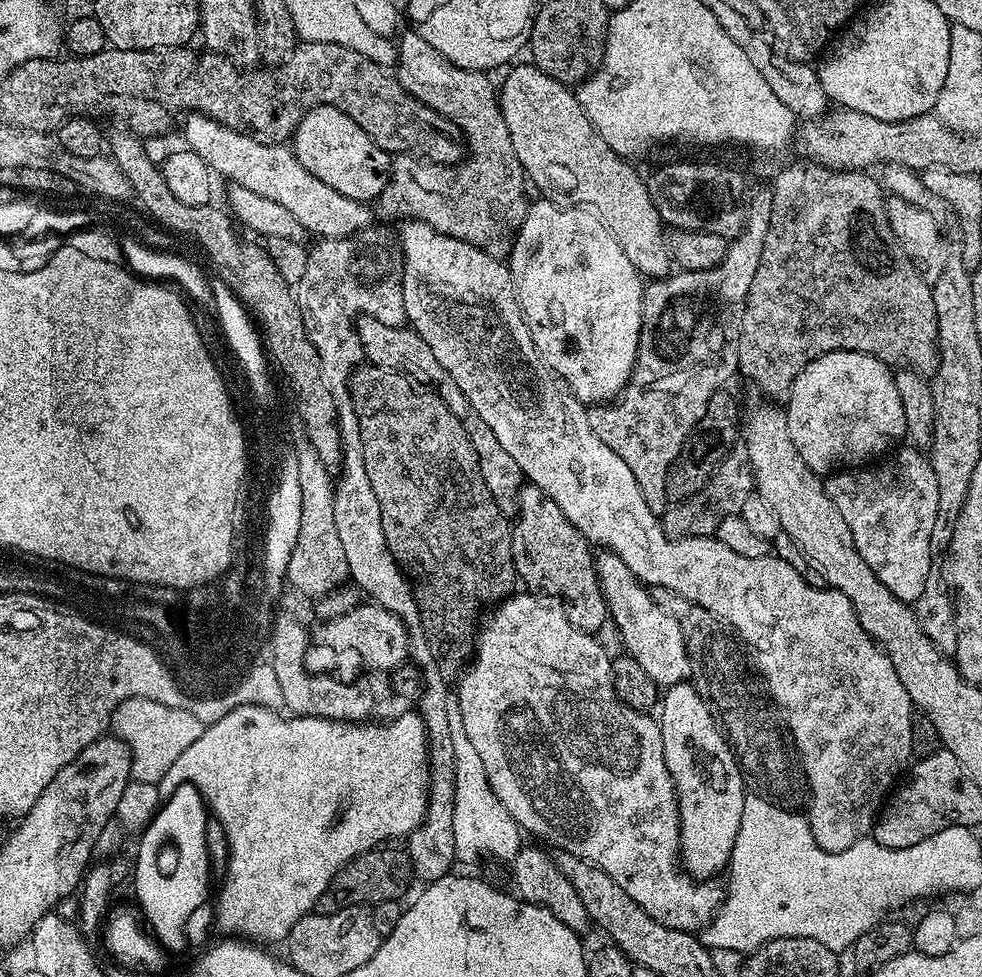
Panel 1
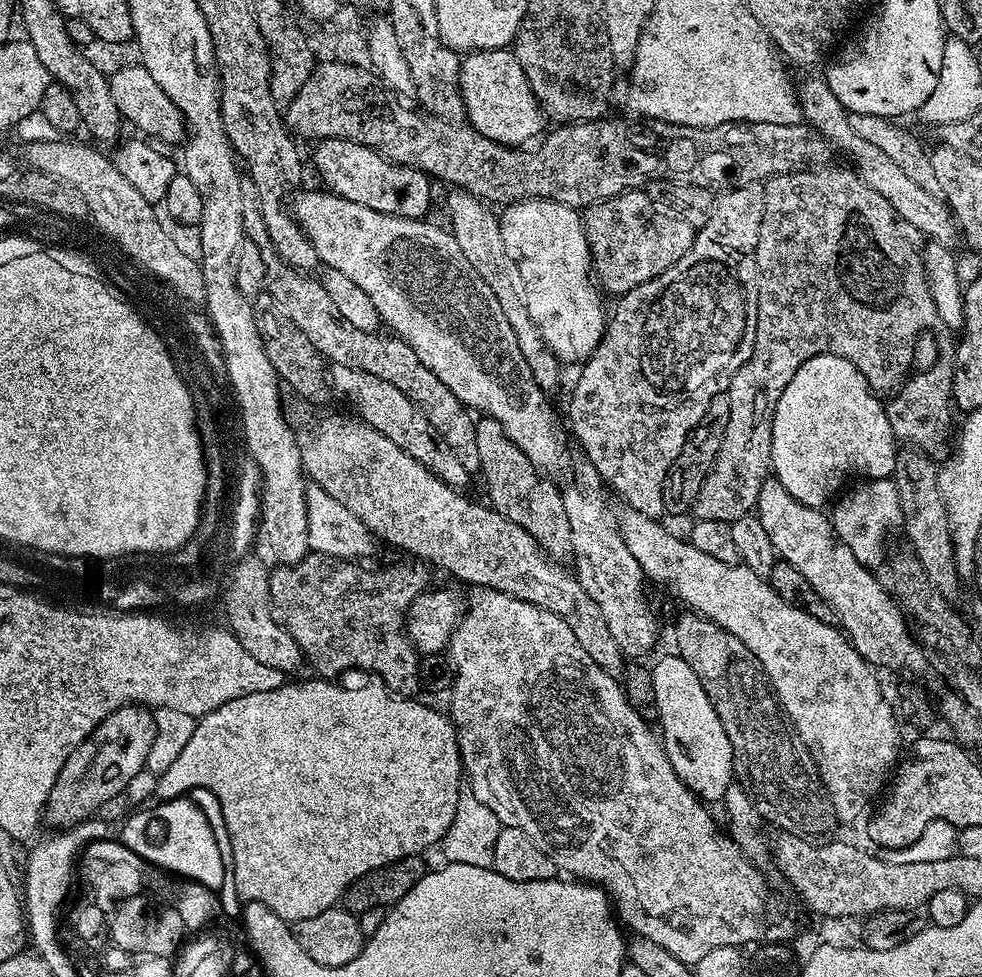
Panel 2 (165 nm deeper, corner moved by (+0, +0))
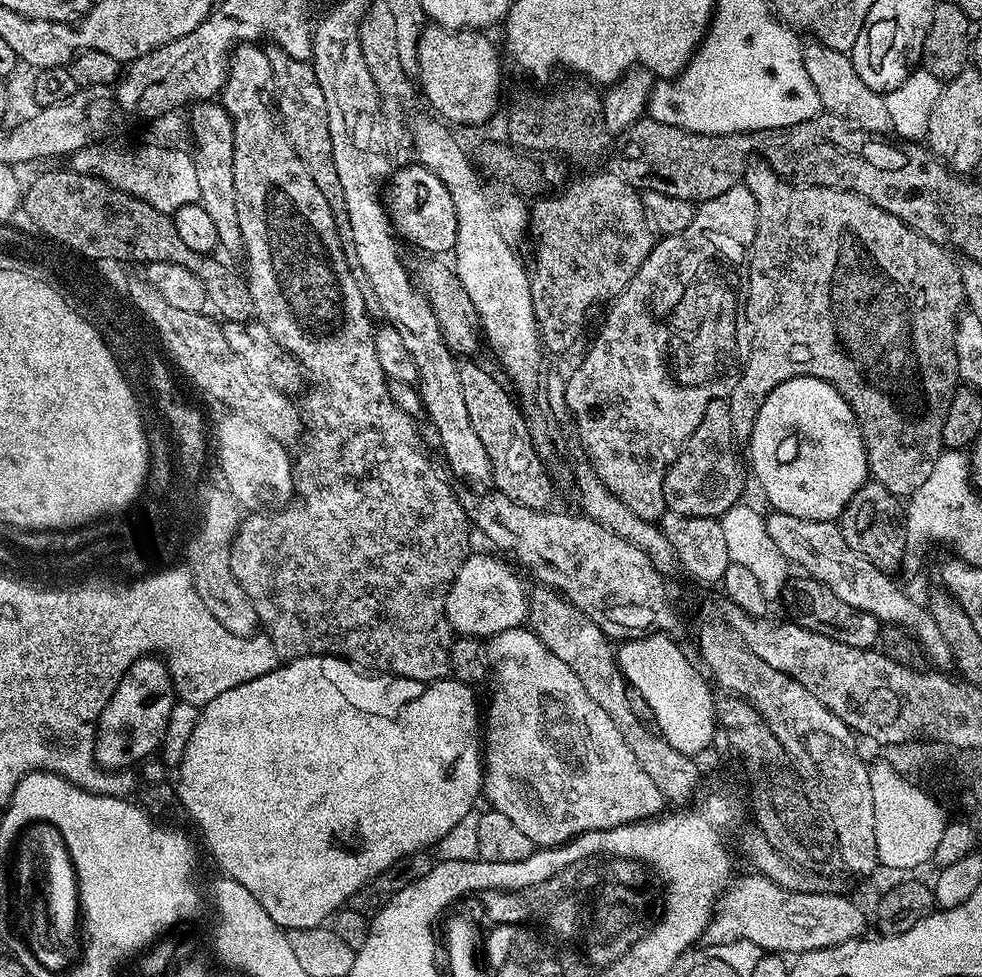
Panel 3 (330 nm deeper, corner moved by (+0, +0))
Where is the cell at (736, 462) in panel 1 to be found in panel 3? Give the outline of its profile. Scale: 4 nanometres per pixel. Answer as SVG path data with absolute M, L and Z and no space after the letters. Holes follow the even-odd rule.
M763 158L749 159L747 166L744 167L744 178L742 183L750 190L750 194L754 194L756 205L758 206L758 226L756 227L756 237L752 243L748 253L748 279L746 281L746 295L744 301L744 319L746 321L746 336L750 341L748 344L748 355L744 362L744 373L738 378L738 386L734 386L734 390L726 398L730 406L730 422L734 426L734 434L737 441L747 441L749 434L754 430L754 422L758 418L758 410L762 406L762 402L771 394L777 386L782 382L786 382L795 376L809 375L810 370L818 370L822 379L830 382L845 398L848 405L854 410L856 415L856 423L860 425L860 433L864 439L864 449L868 455L868 471L871 479L875 483L886 486L886 490L890 490L897 498L911 497L914 490L918 490L918 486L922 486L922 482L926 482L930 470L934 470L934 462L938 462L941 451L944 448L942 442L942 426L946 422L946 410L950 406L950 398L954 395L958 387L958 377L956 374L956 351L954 350L954 330L956 329L956 320L960 317L962 309L965 307L964 287L962 286L962 274L960 273L960 264L952 261L947 247L930 242L930 238L926 238L922 234L918 234L910 226L906 226L898 218L894 218L894 214L890 214L886 210L882 210L882 206L874 206L874 202L870 202L864 196L859 196L856 192L847 192L841 188L814 188L802 184L793 184L784 179L779 172L772 171L771 164Z

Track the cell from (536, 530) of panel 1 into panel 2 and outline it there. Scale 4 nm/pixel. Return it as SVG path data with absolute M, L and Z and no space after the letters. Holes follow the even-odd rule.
M482 416L476 420L478 460L480 476L486 480L487 503L502 513L510 522L518 522L547 552L550 559L564 562L572 555L570 546L570 518L566 518L566 506L561 489L544 478L530 458L511 442L509 436L496 419Z

